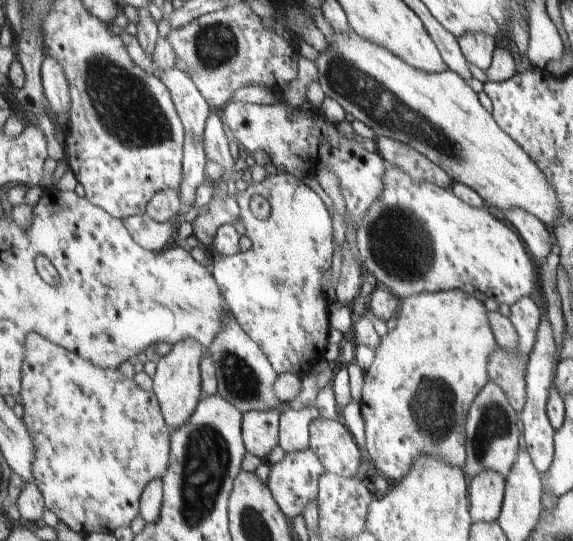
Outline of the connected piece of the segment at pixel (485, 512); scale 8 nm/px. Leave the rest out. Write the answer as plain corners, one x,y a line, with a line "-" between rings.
488,469
470,482
470,509
473,523
496,523
502,514
507,479

